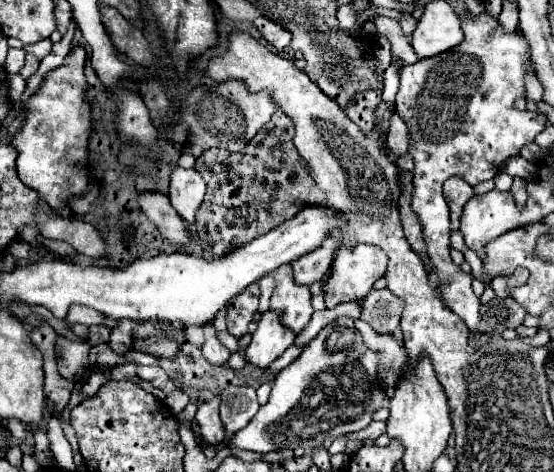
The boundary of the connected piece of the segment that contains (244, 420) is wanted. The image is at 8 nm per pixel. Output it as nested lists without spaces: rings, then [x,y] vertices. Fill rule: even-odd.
[[[228,387],[222,393],[222,403],[220,403],[220,417],[226,427],[228,437],[246,427],[250,419],[258,413],[260,405],[256,401],[256,389],[252,387]]]

